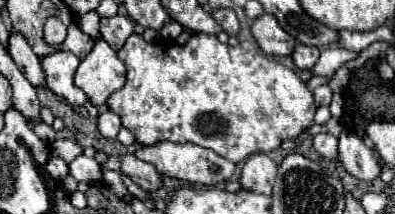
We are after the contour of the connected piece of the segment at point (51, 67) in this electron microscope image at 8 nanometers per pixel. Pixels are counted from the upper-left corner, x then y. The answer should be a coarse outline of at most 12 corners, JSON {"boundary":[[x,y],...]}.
{"boundary":[[70,51],[40,59],[46,87],[68,105],[84,105],[74,85],[80,59]]}

